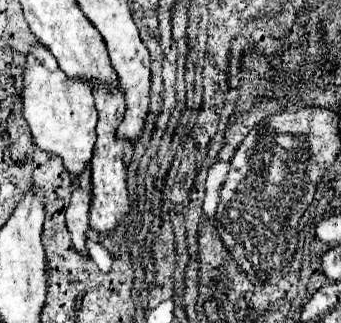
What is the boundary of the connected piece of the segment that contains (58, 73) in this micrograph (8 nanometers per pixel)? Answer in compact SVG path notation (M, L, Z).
M40 41L32 45L24 63L22 115L40 149L60 155L70 175L80 175L80 171L84 171L92 159L98 119L90 83L86 79L70 79Z

